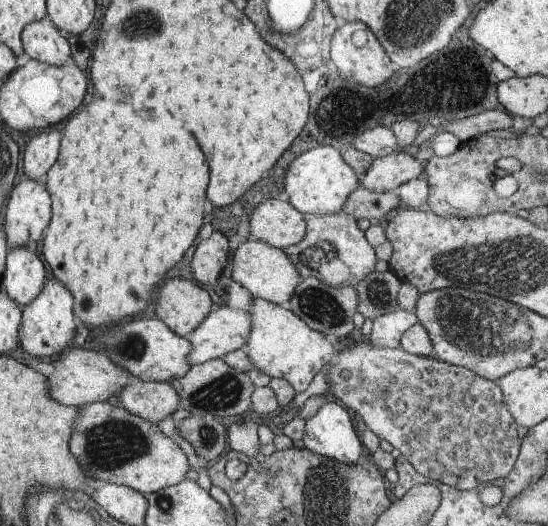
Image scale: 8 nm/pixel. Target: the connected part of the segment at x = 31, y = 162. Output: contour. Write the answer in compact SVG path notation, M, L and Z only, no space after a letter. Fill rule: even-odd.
M49 128L27 141L24 145L23 157L21 157L21 171L25 179L43 182L47 170L57 159L59 138L58 132Z

